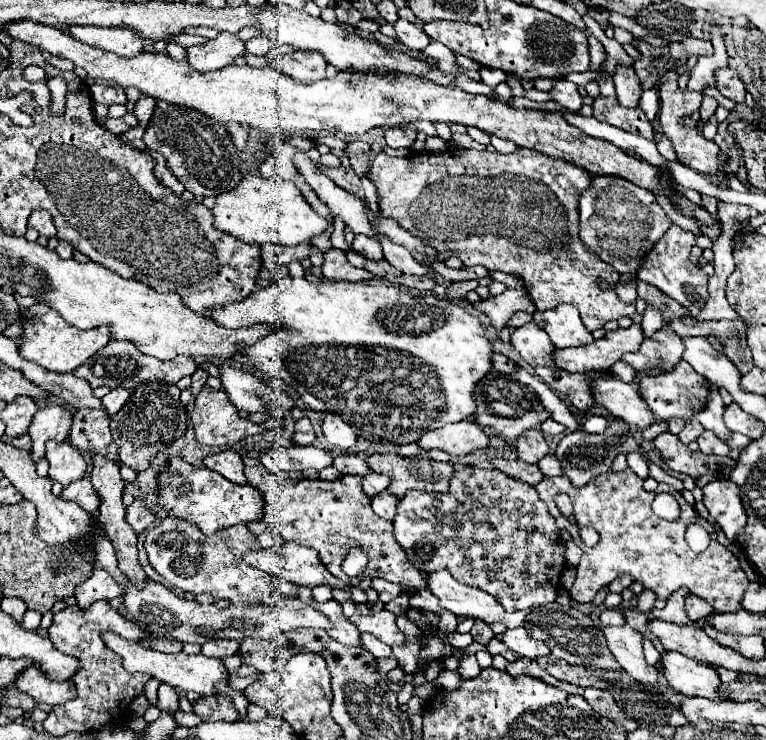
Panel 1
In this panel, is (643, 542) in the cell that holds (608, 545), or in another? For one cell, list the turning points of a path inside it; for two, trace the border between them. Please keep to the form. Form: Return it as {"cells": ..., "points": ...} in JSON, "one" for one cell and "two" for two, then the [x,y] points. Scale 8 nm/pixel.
{"cells":"one","points":[[624,539]]}

